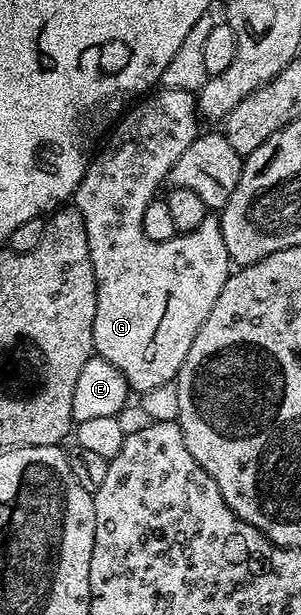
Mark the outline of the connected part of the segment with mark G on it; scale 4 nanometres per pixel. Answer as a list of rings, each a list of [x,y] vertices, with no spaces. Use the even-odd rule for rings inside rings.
[[[162,88],[144,96],[114,124],[110,135],[102,144],[104,146],[101,145],[93,155],[97,163],[93,163],[93,167],[87,167],[73,194],[73,208],[81,211],[81,219],[85,219],[89,259],[93,263],[95,276],[97,311],[93,319],[93,349],[98,356],[113,363],[113,367],[117,367],[117,371],[125,375],[128,386],[134,392],[136,389],[136,394],[139,395],[148,393],[153,387],[172,384],[179,376],[181,363],[185,363],[185,355],[189,355],[189,347],[193,347],[193,339],[197,331],[201,331],[201,323],[209,319],[209,311],[213,311],[217,295],[221,295],[227,278],[233,272],[233,262],[225,247],[225,235],[221,235],[218,216],[208,215],[195,230],[164,241],[147,238],[145,231],[139,233],[139,173],[131,173],[131,137],[123,137],[119,145],[115,145],[115,139],[123,125],[133,115],[143,111],[157,111],[159,121],[155,123],[155,127],[165,129],[163,173],[169,176],[170,169],[198,137],[201,127],[197,121],[199,112],[196,96],[187,90]],[[165,95],[169,95],[169,103],[163,101]]]

